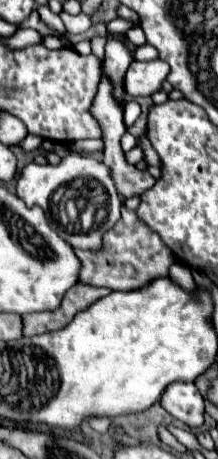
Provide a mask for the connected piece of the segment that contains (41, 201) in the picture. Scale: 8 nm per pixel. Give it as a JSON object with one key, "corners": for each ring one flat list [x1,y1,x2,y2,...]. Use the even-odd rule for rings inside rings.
{"corners":[[71,152,57,166,39,166,35,162,23,166,17,178,17,196,25,200,27,206,41,206,49,226,73,248,101,248,101,236,121,218,121,198,113,186,109,168,87,154]]}

